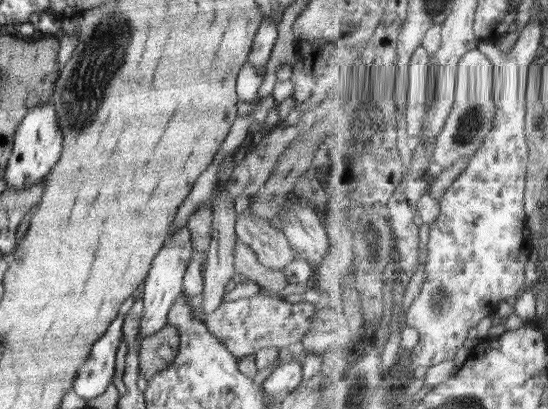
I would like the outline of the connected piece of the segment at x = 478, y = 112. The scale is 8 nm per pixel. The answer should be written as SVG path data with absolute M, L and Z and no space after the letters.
M471 50L460 63L458 70L457 102L449 115L447 126L437 138L435 161L445 168L454 166L464 157L474 157L486 145L487 138L494 129L499 112L496 101L496 64L483 50Z

